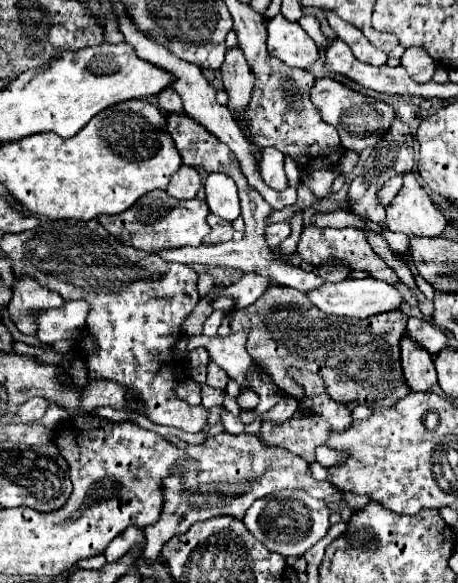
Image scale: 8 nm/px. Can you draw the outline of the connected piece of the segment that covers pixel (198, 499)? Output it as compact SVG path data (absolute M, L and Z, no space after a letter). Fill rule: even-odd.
M221 432L219 436L209 438L201 446L185 444L177 438L169 438L179 448L187 448L191 462L187 464L187 472L175 472L167 480L163 480L163 512L161 518L145 528L145 548L143 548L143 560L153 562L161 546L171 540L173 536L179 536L187 532L195 522L207 520L211 516L235 516L237 520L243 520L249 506L273 492L285 490L285 488L303 488L315 498L331 500L339 494L341 500L345 500L353 510L359 510L371 502L369 496L355 496L353 492L339 492L331 482L317 482L309 474L309 466L303 458L287 452L285 448L267 448L267 444L259 444L259 438L255 434L229 434Z

